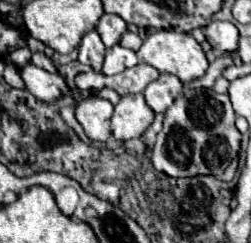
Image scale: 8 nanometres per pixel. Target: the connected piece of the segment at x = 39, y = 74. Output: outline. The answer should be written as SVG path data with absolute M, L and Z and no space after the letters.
M26 63L26 65L16 65L20 77L26 83L26 89L36 95L40 101L52 103L58 101L64 95L70 95L74 101L80 101L84 97L90 95L90 91L80 91L80 89L68 89L68 85L64 83L64 79L58 73L48 73L40 67L36 67L34 63Z

